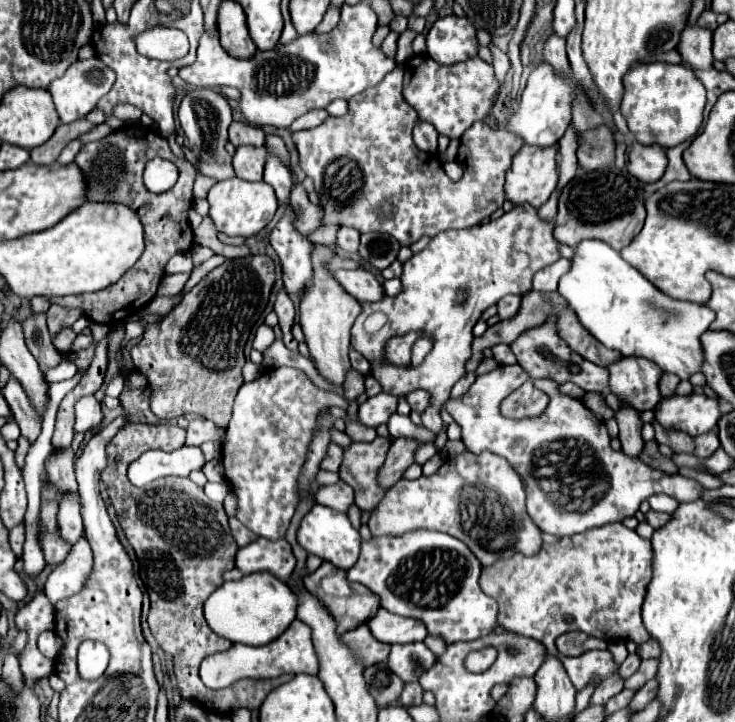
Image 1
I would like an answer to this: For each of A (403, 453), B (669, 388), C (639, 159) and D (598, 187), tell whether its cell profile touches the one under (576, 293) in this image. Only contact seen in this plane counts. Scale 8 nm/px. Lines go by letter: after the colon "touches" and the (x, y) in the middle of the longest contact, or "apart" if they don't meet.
A: apart
B: touches (673, 374)
C: apart
D: touches (598, 240)

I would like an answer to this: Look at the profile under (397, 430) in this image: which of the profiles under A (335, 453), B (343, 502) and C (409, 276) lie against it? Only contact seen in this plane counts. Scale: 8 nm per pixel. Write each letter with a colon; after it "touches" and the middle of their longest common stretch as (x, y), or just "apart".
A: apart
B: apart
C: touches (429, 428)

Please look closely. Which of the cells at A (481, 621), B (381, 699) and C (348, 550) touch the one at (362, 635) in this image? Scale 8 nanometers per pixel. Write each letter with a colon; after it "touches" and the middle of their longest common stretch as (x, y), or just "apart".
A: apart
B: touches (376, 664)
C: apart

